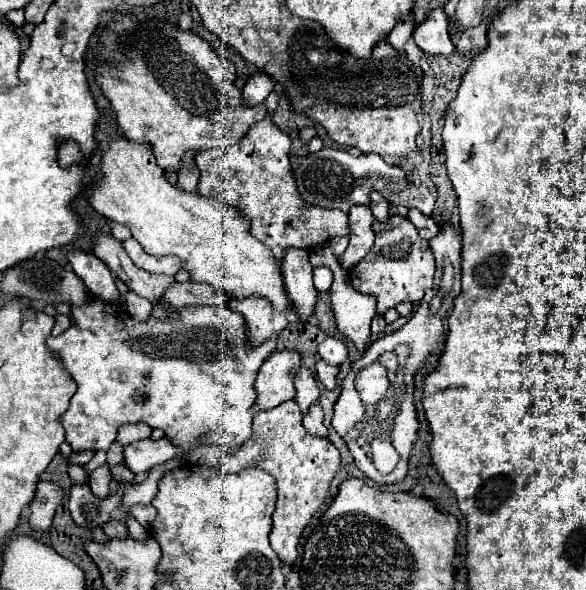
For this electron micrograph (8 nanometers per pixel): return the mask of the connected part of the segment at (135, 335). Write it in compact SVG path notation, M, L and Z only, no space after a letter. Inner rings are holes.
M92 296L82 306L72 306L72 314L70 316L72 316L72 326L64 334L60 334L58 338L50 338L48 346L52 348L52 352L60 354L60 360L62 360L64 368L72 374L72 378L78 384L78 390L72 396L72 402L70 402L68 410L62 414L62 426L66 430L66 442L72 446L74 452L108 450L110 444L116 440L118 428L122 424L134 424L134 422L144 422L150 428L164 430L166 438L174 446L178 446L178 448L182 448L186 452L190 452L192 448L196 448L200 444L214 444L214 446L220 446L224 450L232 450L232 448L242 446L246 442L246 438L252 434L250 424L252 424L252 406L254 406L254 400L256 400L256 392L254 392L256 370L272 354L272 350L276 350L278 334L274 334L272 338L268 338L266 342L262 342L258 346L250 346L248 344L248 334L246 334L246 322L244 322L240 312L234 312L228 306L186 306L186 308L180 308L180 312L178 310L172 312L172 310L166 310L162 300L154 302L152 312L150 312L148 320L144 320L144 322L138 322L132 316L128 316L120 304L110 304L110 302L106 302L102 298L96 298L96 296Z

